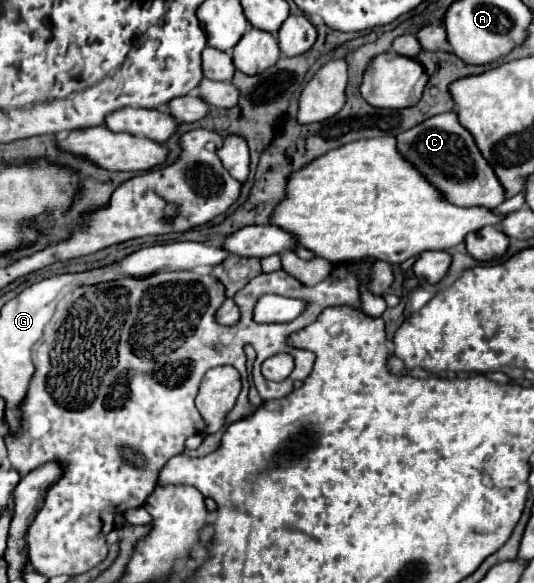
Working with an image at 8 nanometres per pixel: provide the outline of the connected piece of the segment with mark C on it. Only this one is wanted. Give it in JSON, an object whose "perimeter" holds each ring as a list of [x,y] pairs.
{"perimeter":[[[454,111],[430,117],[424,123],[400,133],[396,139],[400,153],[410,163],[414,163],[428,177],[428,181],[436,185],[456,205],[484,205],[494,209],[506,199],[502,183],[494,175],[488,161],[482,157],[472,133],[460,125]]]}

